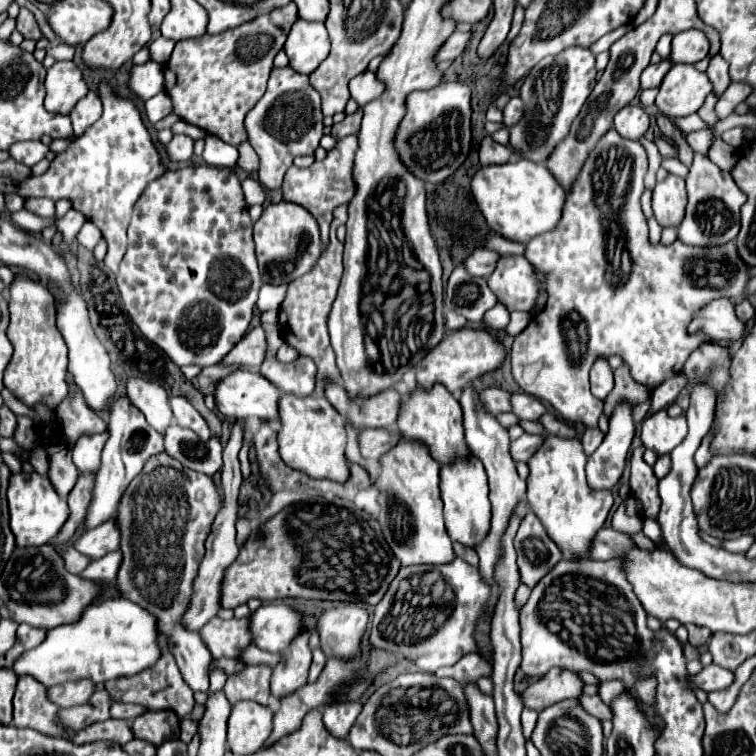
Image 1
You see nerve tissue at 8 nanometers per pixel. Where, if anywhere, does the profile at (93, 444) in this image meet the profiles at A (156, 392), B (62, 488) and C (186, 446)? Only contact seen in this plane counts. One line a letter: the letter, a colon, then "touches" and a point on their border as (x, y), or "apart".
A: apart
B: touches (73, 460)
C: apart

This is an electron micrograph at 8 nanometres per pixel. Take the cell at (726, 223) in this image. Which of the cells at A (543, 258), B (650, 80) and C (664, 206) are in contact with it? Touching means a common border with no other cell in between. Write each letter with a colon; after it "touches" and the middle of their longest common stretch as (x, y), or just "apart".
A: touches (702, 245)
B: apart
C: touches (686, 203)

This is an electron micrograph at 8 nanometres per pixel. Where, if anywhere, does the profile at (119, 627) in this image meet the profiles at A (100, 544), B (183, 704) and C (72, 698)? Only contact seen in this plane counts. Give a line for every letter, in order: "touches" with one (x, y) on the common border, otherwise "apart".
A: apart
B: touches (142, 669)
C: touches (74, 680)

